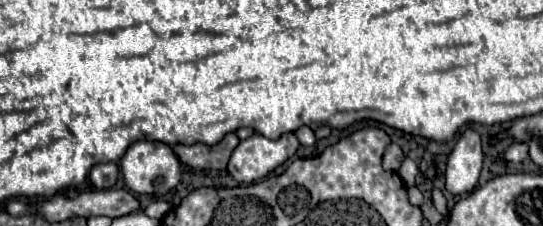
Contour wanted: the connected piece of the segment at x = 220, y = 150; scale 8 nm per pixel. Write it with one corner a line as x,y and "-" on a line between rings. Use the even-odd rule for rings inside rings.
231,132
215,146
205,146
201,142
191,144
191,146
175,144
173,150
183,164
187,164
195,170
225,170
229,156
237,144
239,144
239,138
235,132

